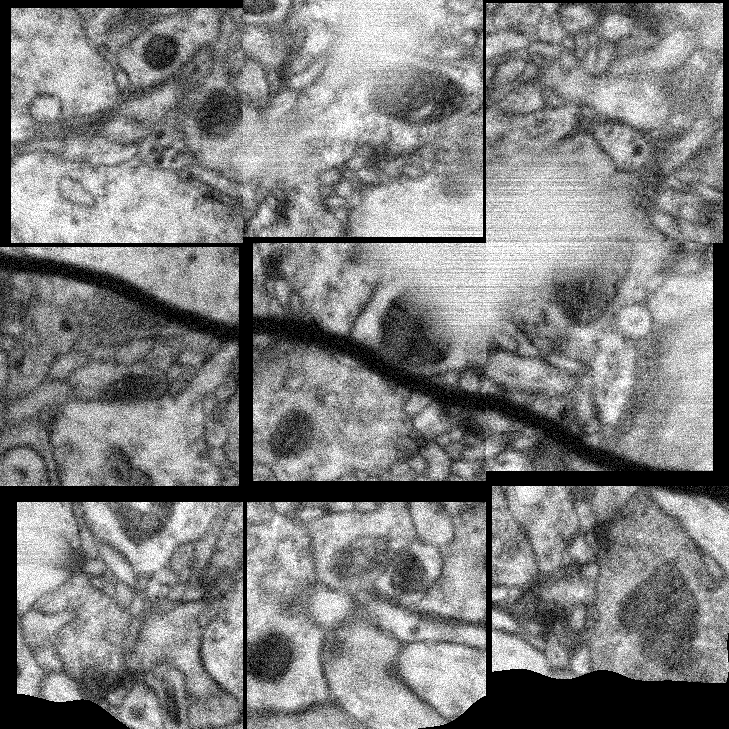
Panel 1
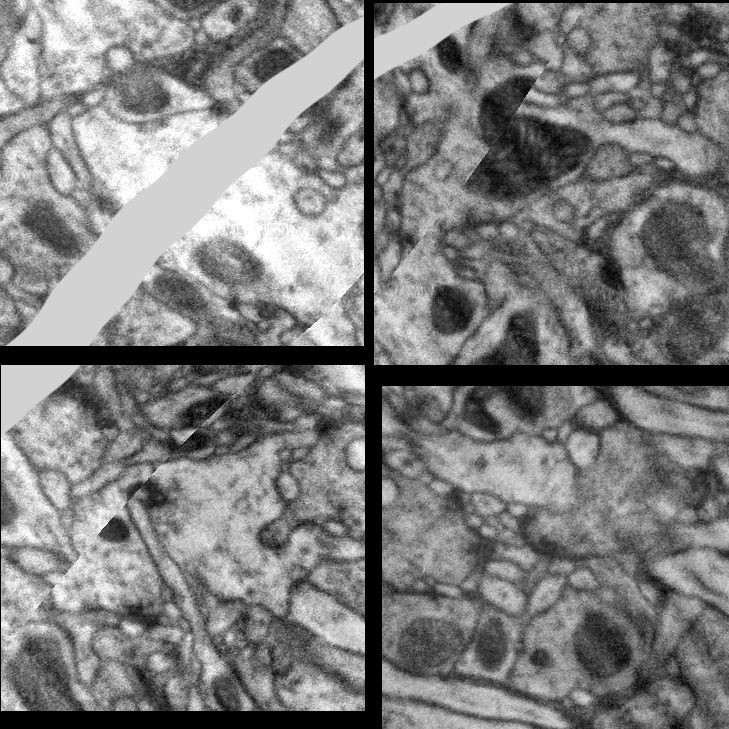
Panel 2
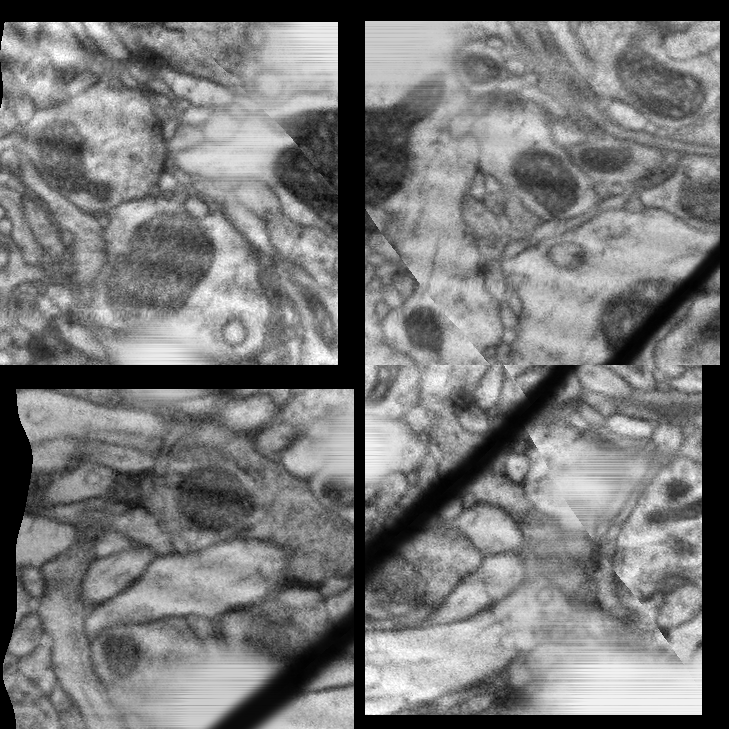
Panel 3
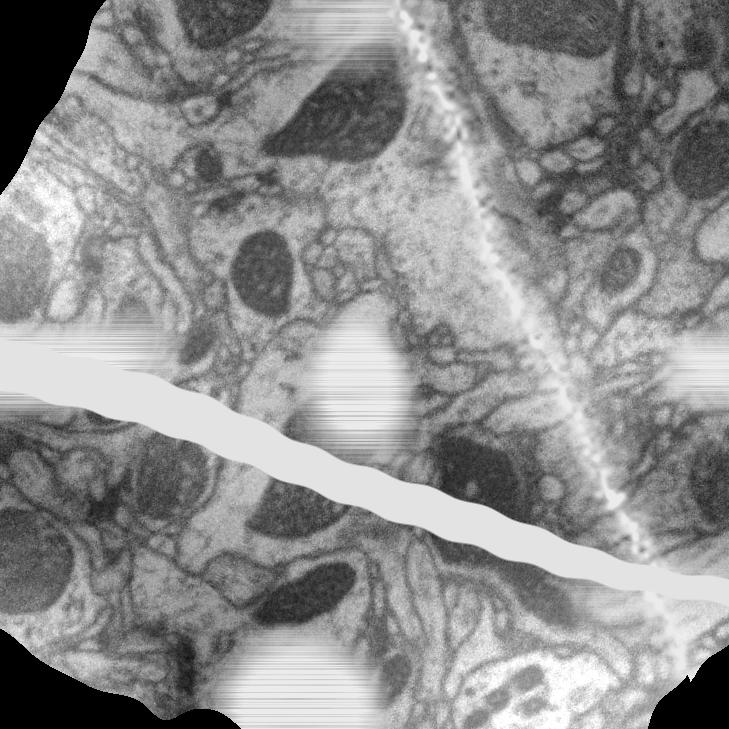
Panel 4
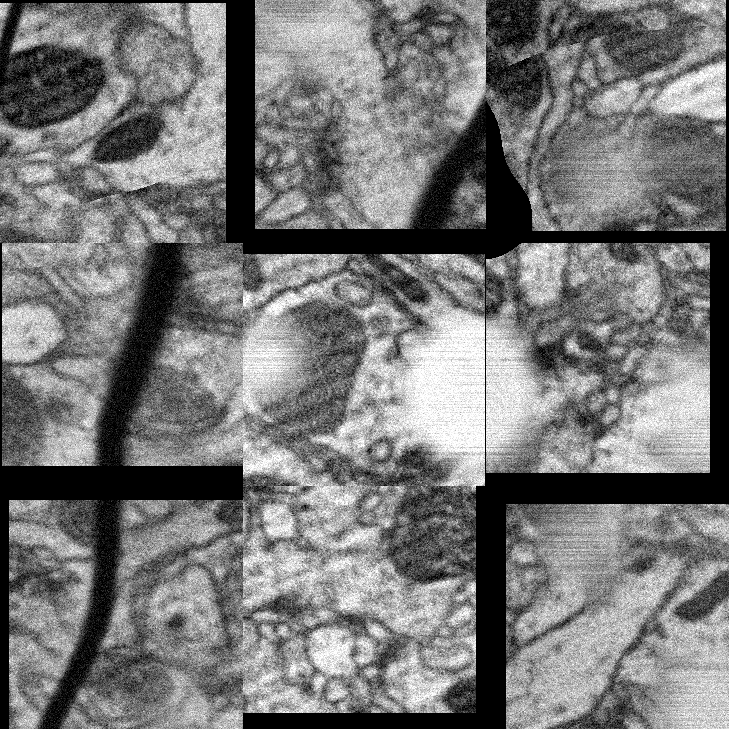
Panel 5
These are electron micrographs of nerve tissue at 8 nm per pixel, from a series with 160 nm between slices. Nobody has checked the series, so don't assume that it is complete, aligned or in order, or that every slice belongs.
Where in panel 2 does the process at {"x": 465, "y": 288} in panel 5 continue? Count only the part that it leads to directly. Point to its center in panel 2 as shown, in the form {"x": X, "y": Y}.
{"x": 613, "y": 161}

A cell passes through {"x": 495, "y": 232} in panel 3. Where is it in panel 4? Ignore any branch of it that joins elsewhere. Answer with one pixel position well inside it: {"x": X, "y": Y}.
{"x": 357, "y": 248}

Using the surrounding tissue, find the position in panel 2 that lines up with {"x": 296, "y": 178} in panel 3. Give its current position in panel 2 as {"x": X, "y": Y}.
{"x": 555, "y": 157}

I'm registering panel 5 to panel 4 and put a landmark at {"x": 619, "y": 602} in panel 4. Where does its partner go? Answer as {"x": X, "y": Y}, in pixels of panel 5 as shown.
{"x": 582, "y": 658}

